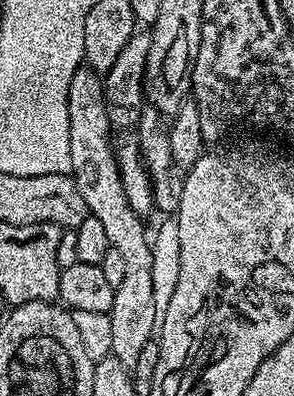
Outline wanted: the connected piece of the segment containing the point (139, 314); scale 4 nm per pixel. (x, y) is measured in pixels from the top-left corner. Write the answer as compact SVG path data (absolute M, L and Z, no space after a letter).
M78 67L75 74L72 75L71 86L68 88L67 98L68 108L68 135L71 138L71 158L72 166L70 176L80 195L87 203L89 215L96 217L102 225L104 231L108 234L108 242L111 248L114 248L121 254L124 261L124 279L120 286L114 289L114 301L110 313L112 322L112 350L110 355L114 356L125 368L131 370L136 366L136 361L140 359L140 353L144 351L145 344L152 339L153 323L155 322L155 295L152 288L152 248L151 237L146 236L146 230L142 226L143 217L128 206L128 198L124 194L122 185L122 175L118 169L118 158L116 155L115 141L110 141L110 116L106 113L108 101L104 80L99 73L91 68Z

